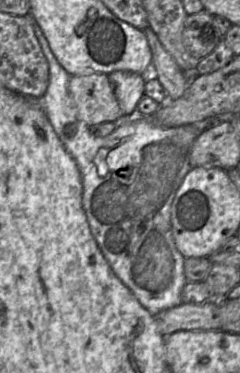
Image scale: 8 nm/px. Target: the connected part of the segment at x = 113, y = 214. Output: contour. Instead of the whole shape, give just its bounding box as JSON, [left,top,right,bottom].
[30,16,200,315]

